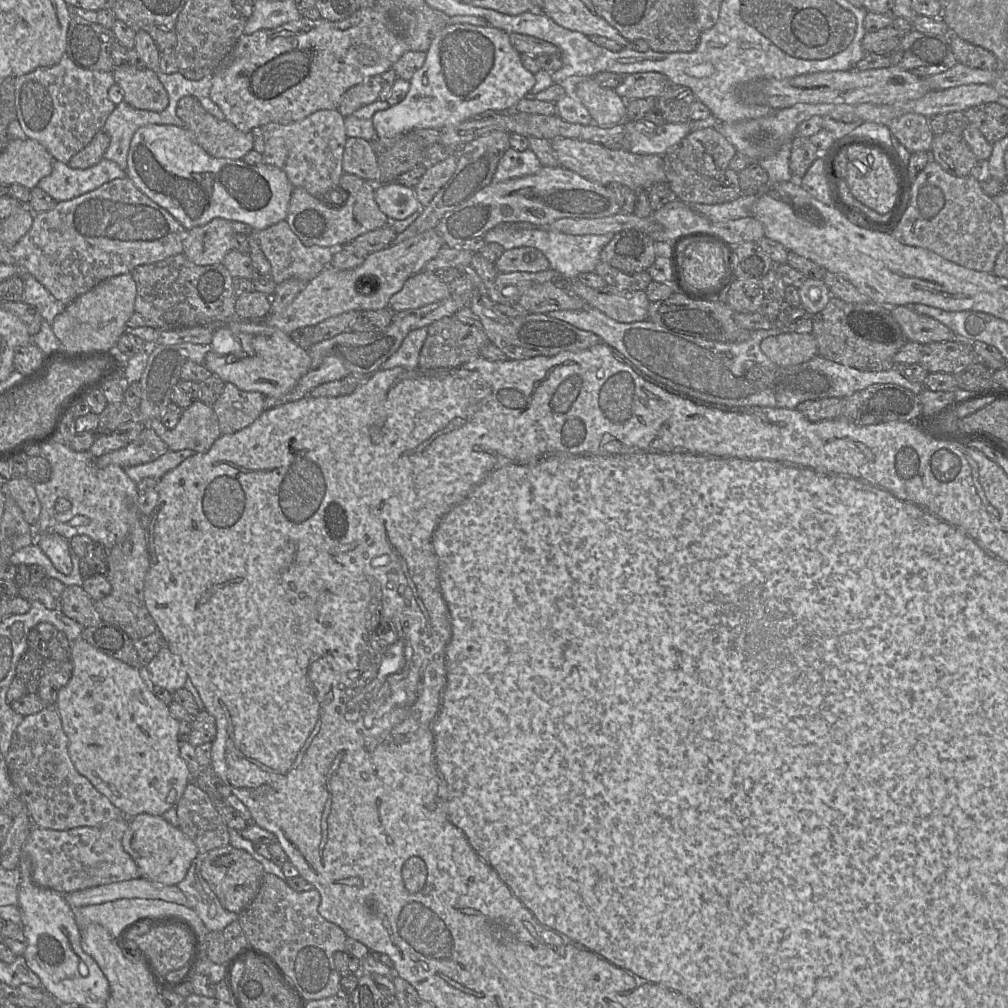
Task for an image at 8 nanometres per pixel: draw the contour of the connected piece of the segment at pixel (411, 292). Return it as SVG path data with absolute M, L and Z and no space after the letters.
M421 271L407 279L402 289L390 298L388 308L397 313L420 308L449 296L448 285L435 273Z

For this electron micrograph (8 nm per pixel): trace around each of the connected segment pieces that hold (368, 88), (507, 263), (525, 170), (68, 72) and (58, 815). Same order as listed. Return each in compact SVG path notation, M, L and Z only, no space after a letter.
M373 76L349 88L342 96L337 110L348 117L359 108L375 102L382 89L381 76Z
M534 247L504 250L494 263L499 273L540 272L550 268L547 258Z
M509 148L501 157L495 174L493 183L503 182L514 178L520 178L538 173L542 165L530 149L516 151Z
M65 53L61 60L51 67L39 67L14 78L17 120L27 138L38 141L55 160L67 164L102 130L107 118L113 112L116 105L109 99L108 91L114 83L111 71L84 69L75 64Z
M46 706L38 713L24 716L12 735L5 756L8 775L34 826L69 830L83 826L98 827L124 817L120 809L76 770L68 752L68 744L69 739L54 706Z

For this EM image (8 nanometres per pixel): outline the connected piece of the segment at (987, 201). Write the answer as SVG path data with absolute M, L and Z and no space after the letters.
M931 159L912 183L906 210L890 232L899 242L931 250L945 259L980 272L992 272L995 261L1005 245L1004 222L993 197L985 194L980 182L972 175L956 177Z

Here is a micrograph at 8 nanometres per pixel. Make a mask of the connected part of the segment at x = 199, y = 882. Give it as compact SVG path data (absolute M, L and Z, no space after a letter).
M198 855L187 871L185 878L177 884L207 930L222 932L224 928L238 920L239 914L225 910L217 896L201 875L202 856Z

